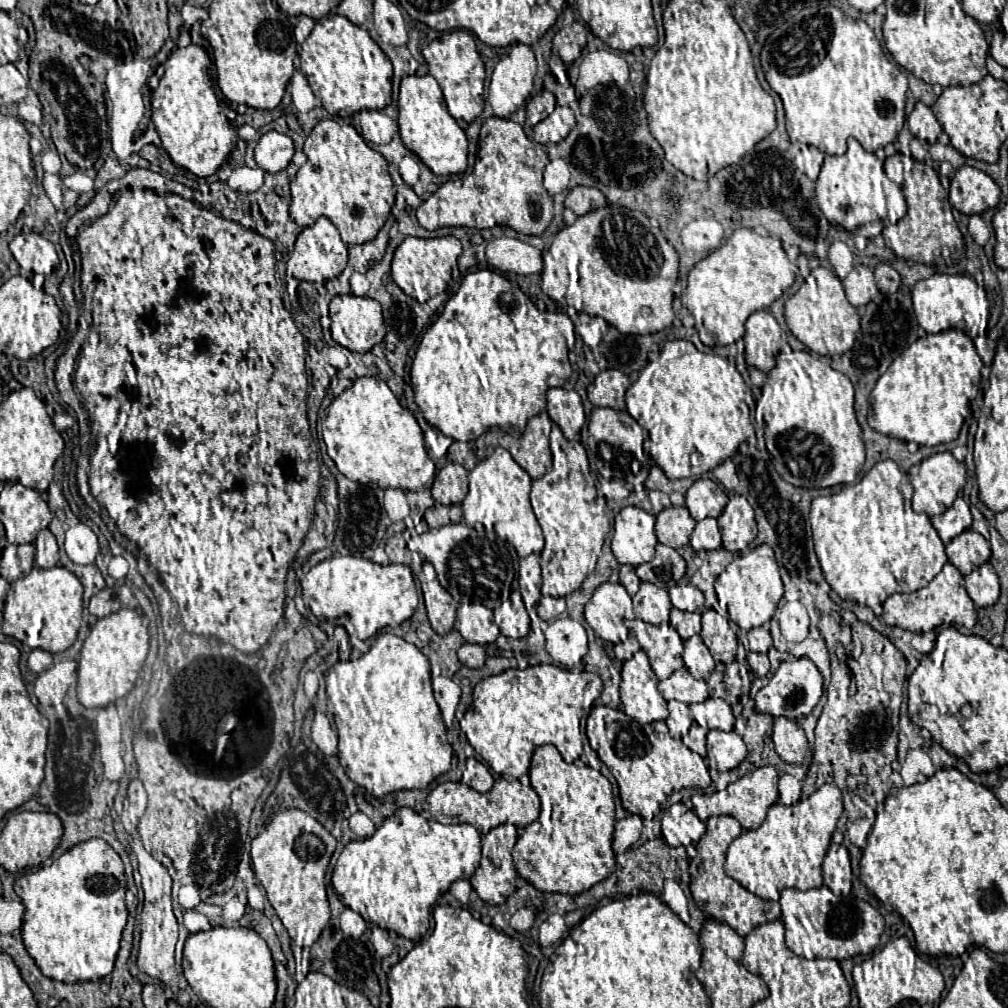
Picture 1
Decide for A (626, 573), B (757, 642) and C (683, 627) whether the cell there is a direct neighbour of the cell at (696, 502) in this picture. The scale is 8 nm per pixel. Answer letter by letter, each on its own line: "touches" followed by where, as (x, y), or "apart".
A: apart
B: apart
C: apart

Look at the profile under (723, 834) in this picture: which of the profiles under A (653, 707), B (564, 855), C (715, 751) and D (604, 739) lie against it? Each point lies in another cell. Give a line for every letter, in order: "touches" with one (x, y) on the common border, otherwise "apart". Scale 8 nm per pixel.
A: apart
B: apart
C: apart
D: apart

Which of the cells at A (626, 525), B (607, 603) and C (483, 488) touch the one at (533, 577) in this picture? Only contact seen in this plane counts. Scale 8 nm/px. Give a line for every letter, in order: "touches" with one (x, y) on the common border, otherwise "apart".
A: apart
B: apart
C: touches (529, 555)

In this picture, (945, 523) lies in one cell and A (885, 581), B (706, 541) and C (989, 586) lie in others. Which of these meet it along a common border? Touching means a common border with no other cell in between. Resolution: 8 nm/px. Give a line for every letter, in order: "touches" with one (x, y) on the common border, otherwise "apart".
A: touches (936, 531)
B: apart
C: apart

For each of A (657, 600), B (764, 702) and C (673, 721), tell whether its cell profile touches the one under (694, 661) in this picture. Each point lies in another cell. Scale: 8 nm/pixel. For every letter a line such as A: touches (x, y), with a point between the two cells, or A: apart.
A: apart
B: apart
C: apart

